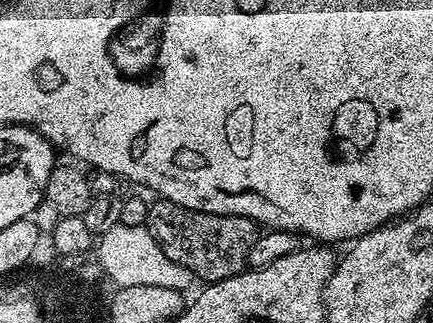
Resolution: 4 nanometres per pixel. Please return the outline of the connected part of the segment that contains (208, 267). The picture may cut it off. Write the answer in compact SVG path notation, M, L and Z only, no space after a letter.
M164 200L154 201L150 205L147 229L159 248L163 248L167 260L187 268L193 273L194 279L201 281L202 278L205 284L227 280L246 269L251 244L255 244L259 233L258 223L249 218L199 212L195 208L183 208L183 204Z

